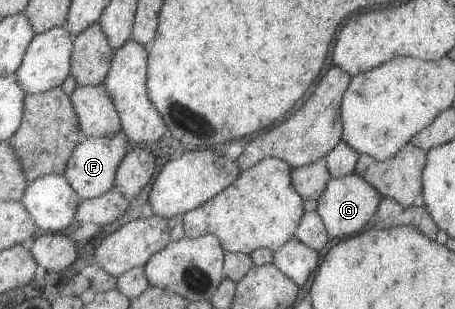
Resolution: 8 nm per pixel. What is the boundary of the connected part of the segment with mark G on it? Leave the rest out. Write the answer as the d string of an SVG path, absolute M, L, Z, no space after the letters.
M354 172L341 178L330 177L323 194L316 200L316 213L322 218L330 238L351 237L353 234L361 232L365 228L365 224L372 224L374 211L378 207L381 197L377 190Z

